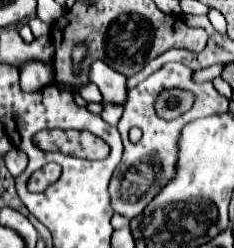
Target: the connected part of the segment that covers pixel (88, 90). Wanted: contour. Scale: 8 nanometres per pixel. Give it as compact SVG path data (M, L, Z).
M87 83L87 85L83 85L79 93L81 93L81 97L83 97L85 101L93 101L93 103L101 103L101 101L103 101L99 87L97 87L97 85L93 85L93 83Z

